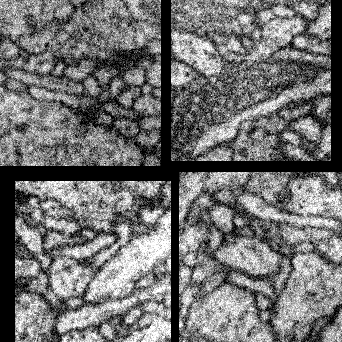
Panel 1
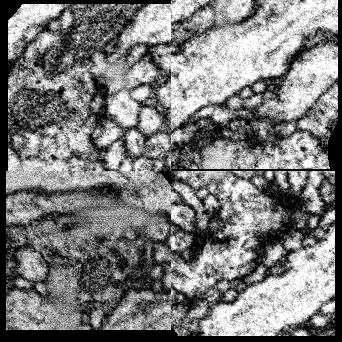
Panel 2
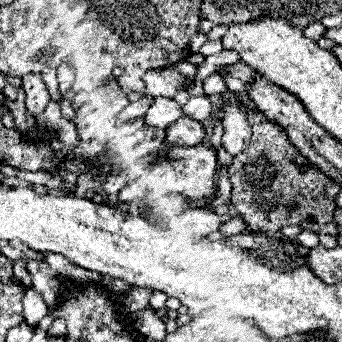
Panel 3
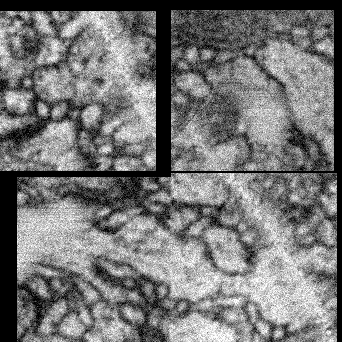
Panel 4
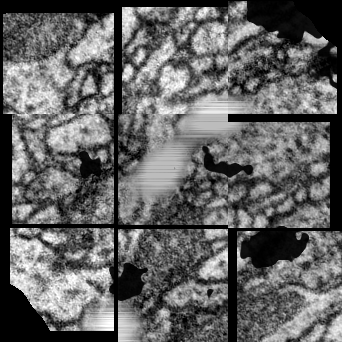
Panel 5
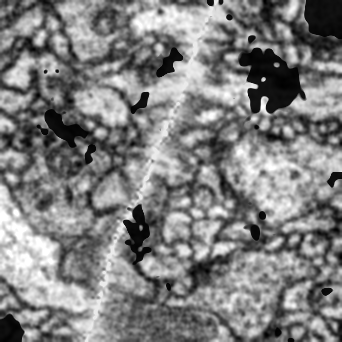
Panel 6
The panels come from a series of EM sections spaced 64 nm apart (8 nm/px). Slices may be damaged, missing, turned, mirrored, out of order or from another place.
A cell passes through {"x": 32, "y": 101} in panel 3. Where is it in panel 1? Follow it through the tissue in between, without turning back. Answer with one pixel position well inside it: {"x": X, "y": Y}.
{"x": 41, "y": 63}

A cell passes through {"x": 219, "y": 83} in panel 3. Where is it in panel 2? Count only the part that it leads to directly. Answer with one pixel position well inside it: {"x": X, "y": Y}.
{"x": 142, "y": 93}

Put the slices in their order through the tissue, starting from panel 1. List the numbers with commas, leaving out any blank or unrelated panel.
1, 5, 6, 4, 2, 3

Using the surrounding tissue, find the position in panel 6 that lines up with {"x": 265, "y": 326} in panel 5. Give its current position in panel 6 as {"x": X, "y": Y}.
{"x": 173, "y": 338}

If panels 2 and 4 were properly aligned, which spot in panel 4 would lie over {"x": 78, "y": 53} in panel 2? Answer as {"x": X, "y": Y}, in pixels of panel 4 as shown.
{"x": 180, "y": 27}

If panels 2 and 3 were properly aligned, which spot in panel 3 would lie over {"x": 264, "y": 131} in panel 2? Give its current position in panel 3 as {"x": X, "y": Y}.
{"x": 133, "y": 337}

